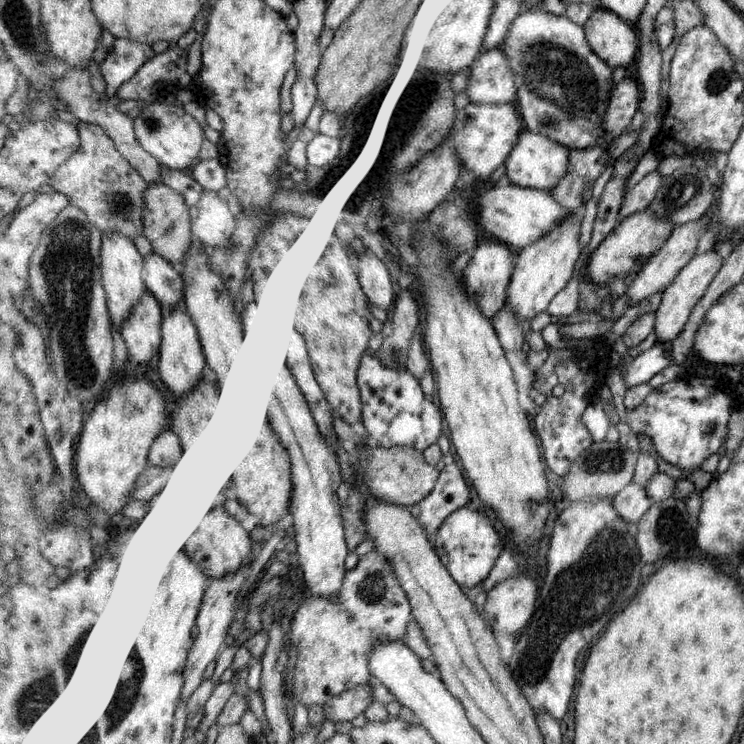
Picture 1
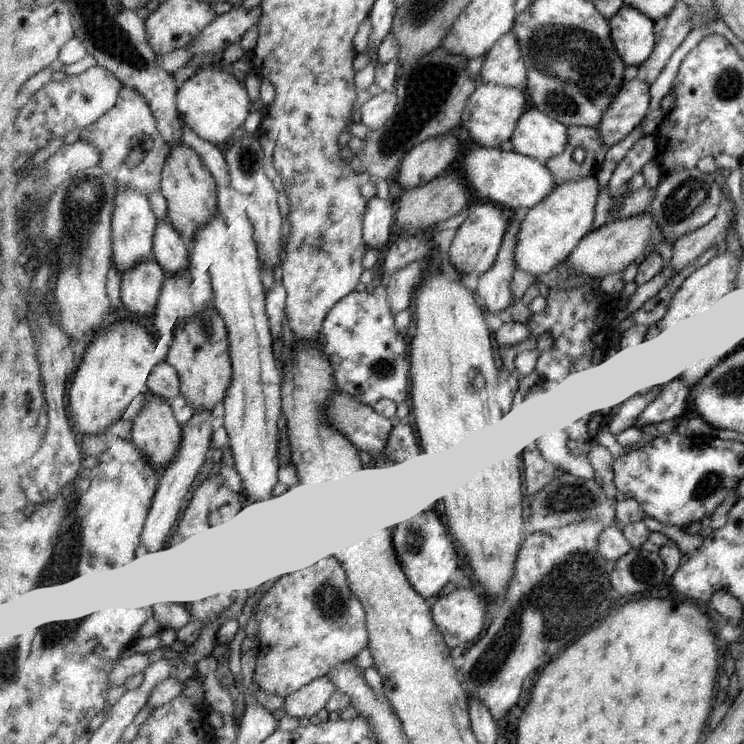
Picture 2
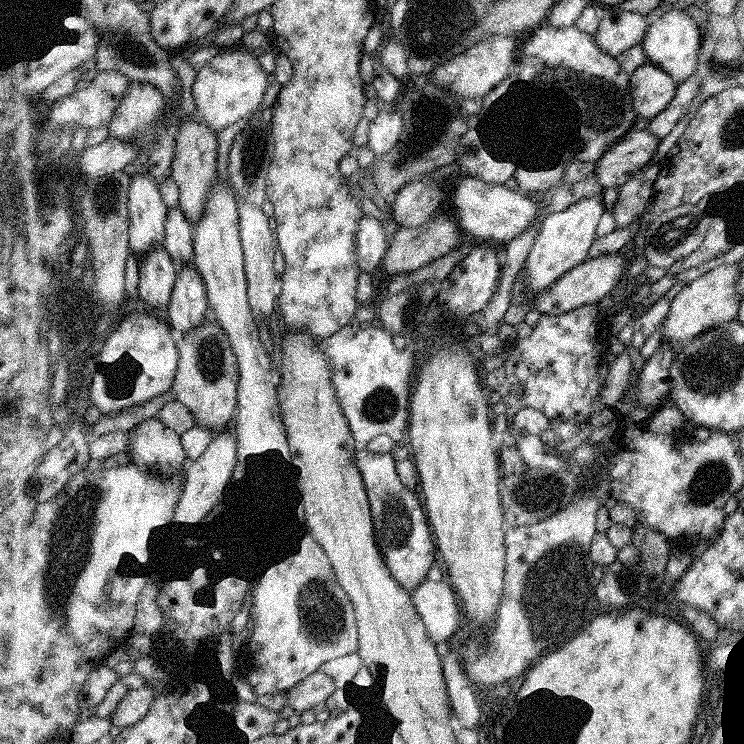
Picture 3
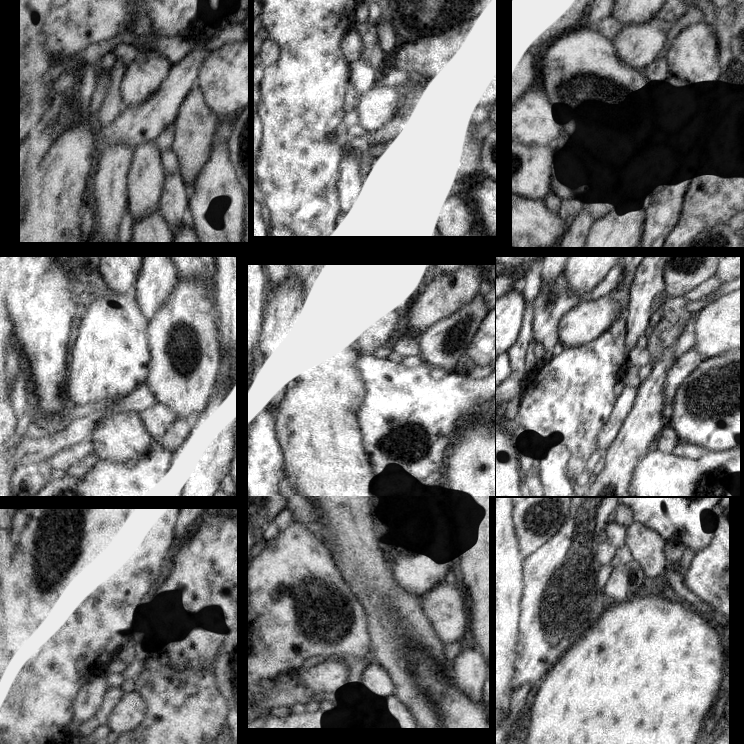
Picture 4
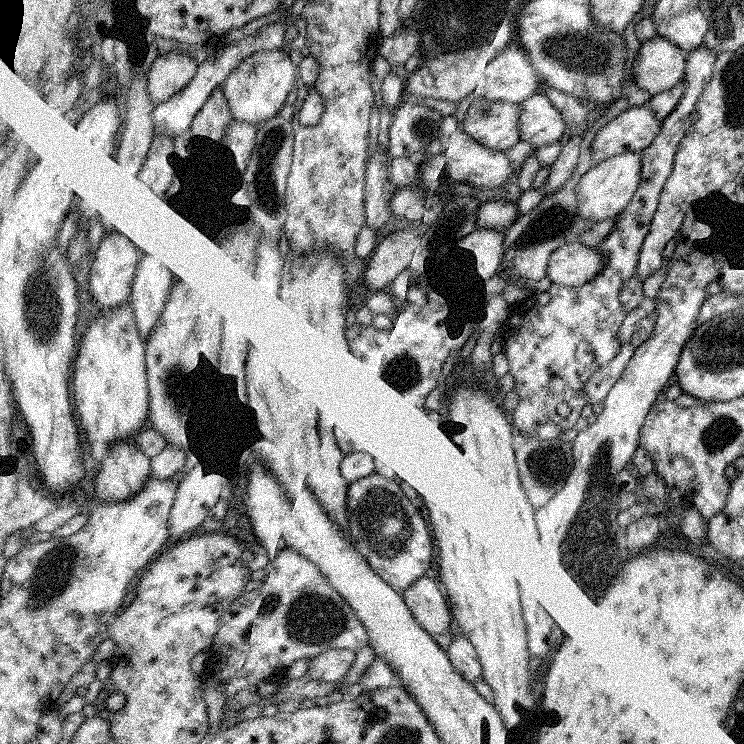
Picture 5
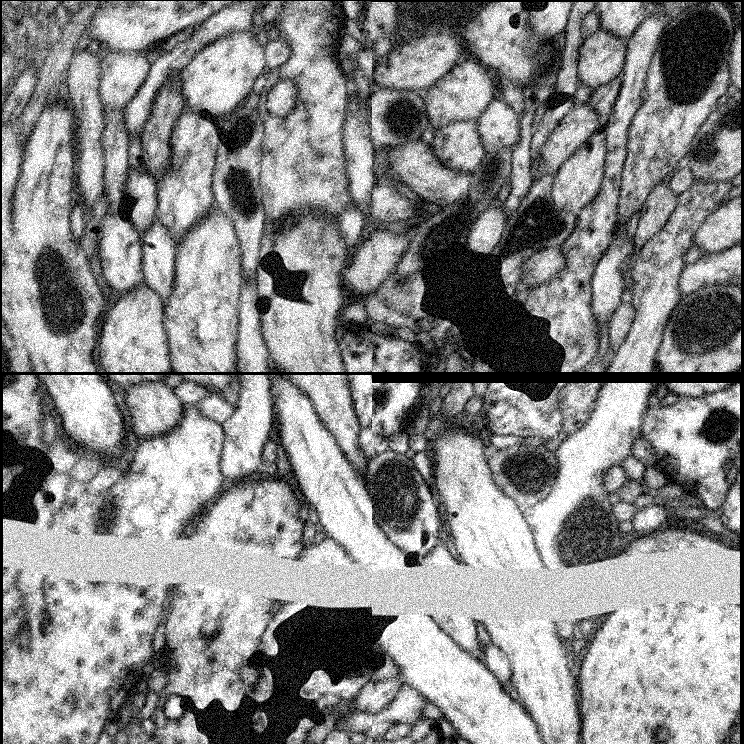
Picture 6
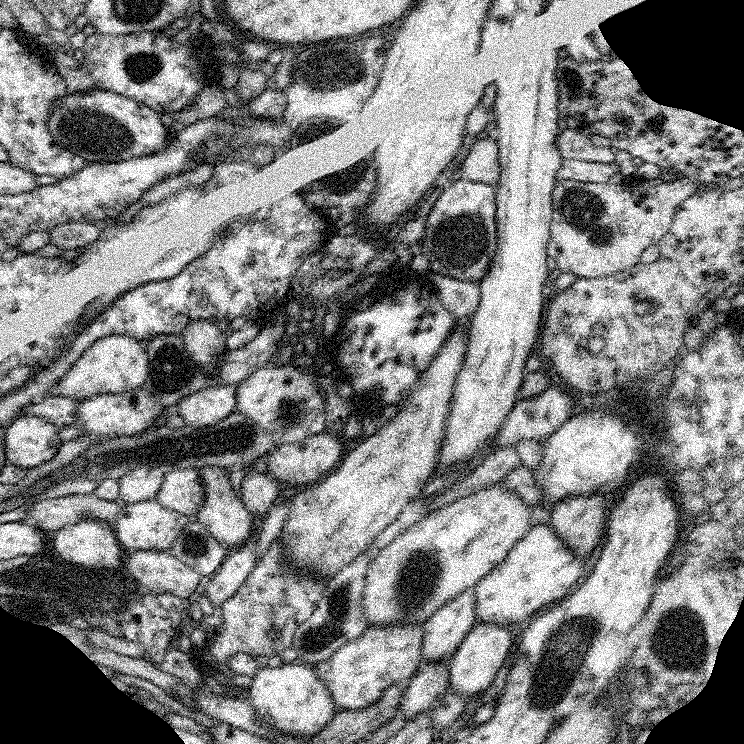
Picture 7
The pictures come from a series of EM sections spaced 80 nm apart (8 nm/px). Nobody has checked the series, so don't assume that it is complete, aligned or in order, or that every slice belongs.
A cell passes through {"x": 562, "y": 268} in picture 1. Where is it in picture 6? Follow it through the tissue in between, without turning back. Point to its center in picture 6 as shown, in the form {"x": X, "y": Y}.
{"x": 581, "y": 178}

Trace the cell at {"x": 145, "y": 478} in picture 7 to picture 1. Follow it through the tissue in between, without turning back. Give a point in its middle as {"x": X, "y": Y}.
{"x": 533, "y": 161}

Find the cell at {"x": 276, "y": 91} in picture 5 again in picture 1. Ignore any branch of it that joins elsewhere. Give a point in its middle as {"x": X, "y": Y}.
{"x": 172, "y": 135}

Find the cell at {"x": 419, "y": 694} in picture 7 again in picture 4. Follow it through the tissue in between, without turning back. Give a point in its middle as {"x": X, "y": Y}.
{"x": 176, "y": 201}

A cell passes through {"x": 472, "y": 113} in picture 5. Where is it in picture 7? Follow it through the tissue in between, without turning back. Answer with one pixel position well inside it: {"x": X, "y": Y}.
{"x": 181, "y": 491}

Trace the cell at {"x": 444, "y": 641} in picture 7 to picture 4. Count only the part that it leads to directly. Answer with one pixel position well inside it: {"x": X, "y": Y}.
{"x": 157, "y": 282}

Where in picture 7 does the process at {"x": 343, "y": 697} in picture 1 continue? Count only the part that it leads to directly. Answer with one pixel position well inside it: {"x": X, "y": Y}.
{"x": 574, "y": 168}

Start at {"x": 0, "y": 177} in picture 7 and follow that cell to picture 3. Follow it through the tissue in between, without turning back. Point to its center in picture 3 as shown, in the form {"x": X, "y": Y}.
{"x": 715, "y": 298}

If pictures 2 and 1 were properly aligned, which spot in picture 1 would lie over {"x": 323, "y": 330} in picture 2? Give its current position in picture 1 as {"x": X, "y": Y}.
{"x": 358, "y": 389}

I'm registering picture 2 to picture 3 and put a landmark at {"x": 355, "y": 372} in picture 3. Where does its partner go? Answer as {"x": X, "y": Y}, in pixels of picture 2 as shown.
{"x": 358, "y": 335}

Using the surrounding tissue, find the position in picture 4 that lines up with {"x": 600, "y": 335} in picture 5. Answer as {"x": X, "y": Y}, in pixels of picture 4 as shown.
{"x": 597, "y": 395}

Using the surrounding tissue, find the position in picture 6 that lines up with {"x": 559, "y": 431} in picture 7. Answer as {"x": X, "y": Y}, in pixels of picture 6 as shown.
{"x": 224, "y": 437}

